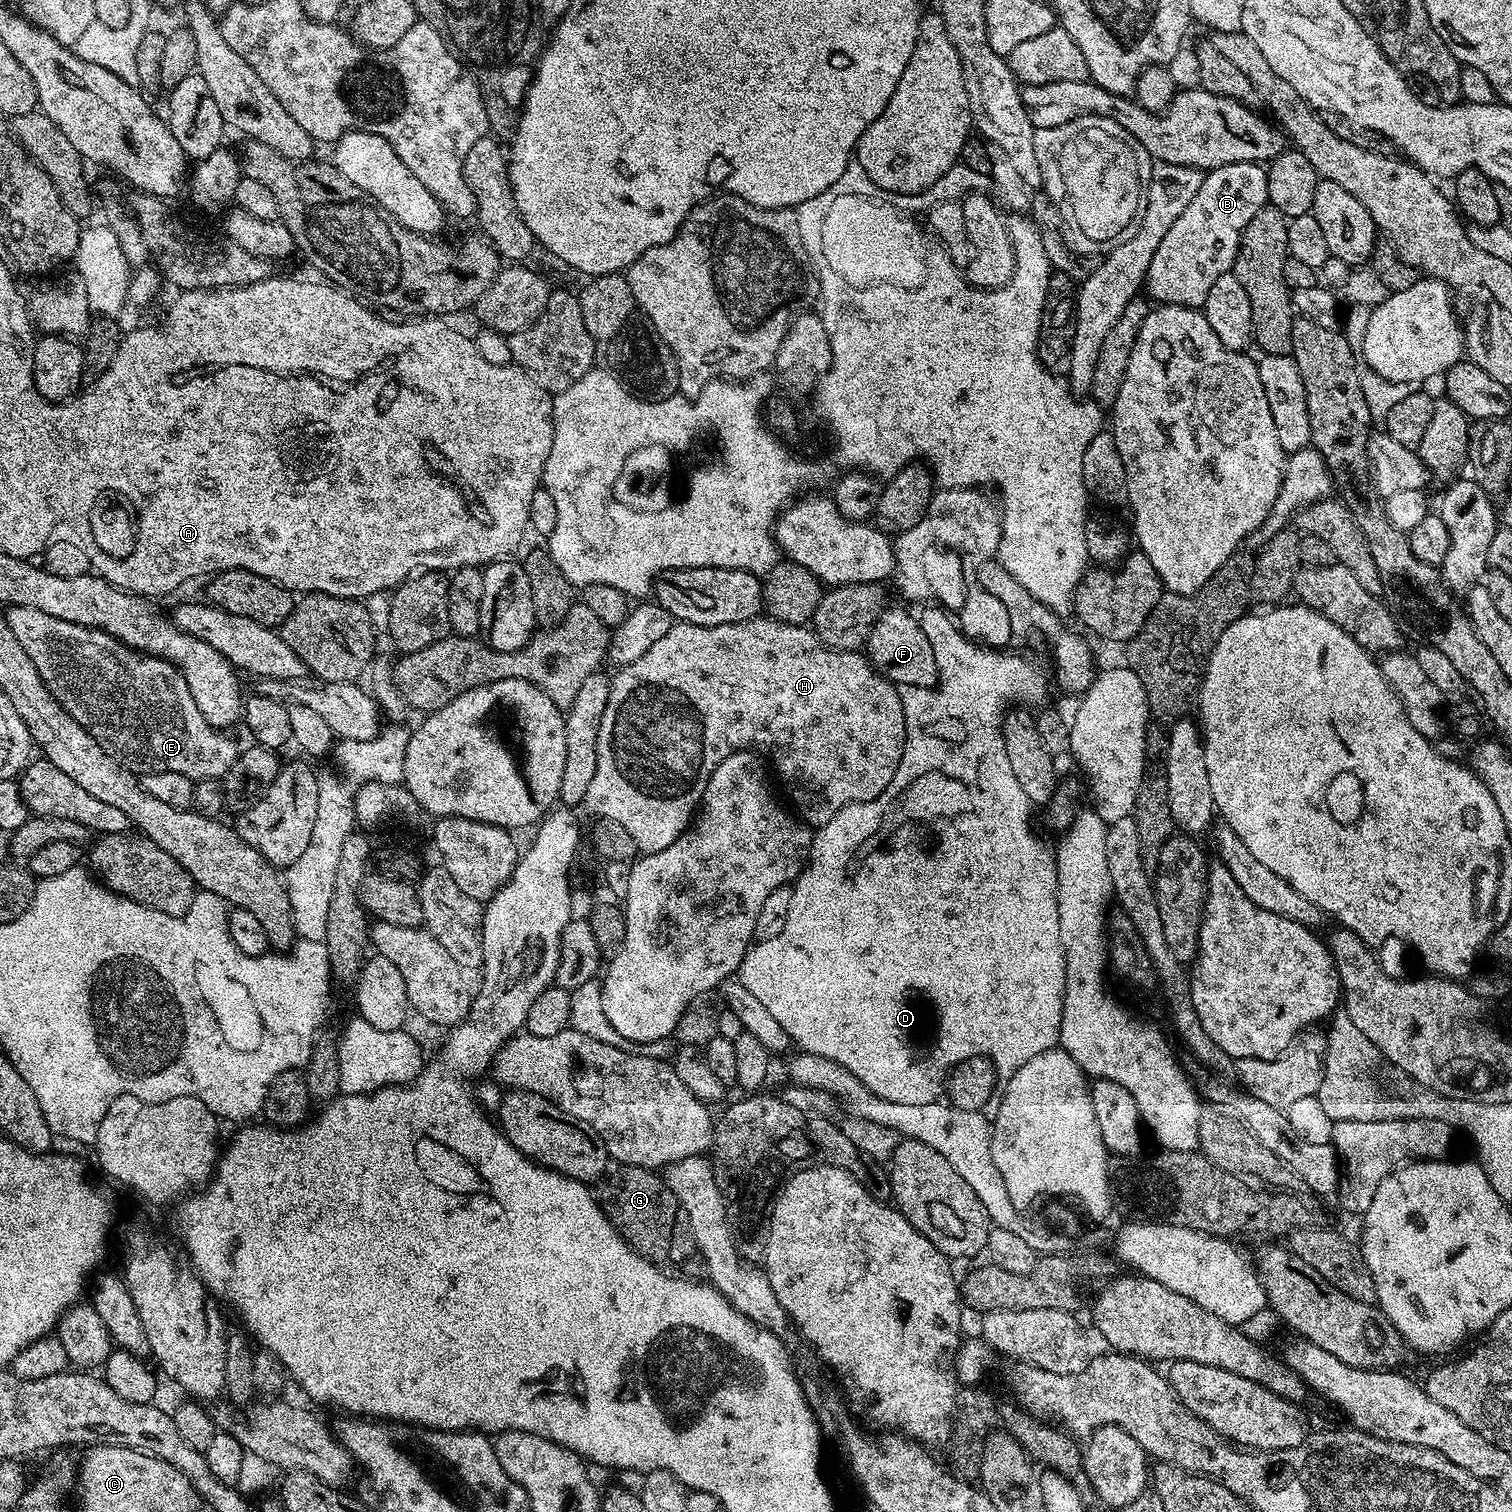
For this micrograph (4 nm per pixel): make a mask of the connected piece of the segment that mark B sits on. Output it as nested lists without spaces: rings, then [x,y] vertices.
[[[1238,162],[1211,169],[1205,175],[1202,186],[1198,187],[1194,198],[1175,219],[1170,230],[1155,250],[1146,277],[1146,292],[1148,290],[1157,305],[1180,304],[1183,308],[1203,309],[1206,298],[1210,294],[1210,286],[1222,278],[1222,274],[1233,271],[1236,256],[1240,253],[1240,239],[1244,229],[1257,219],[1263,208],[1268,204],[1268,173],[1259,163]]]

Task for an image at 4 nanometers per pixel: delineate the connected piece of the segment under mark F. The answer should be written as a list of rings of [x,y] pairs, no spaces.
[[[887,607],[881,611],[866,638],[866,656],[877,673],[886,670],[885,680],[897,686],[919,684],[928,686],[937,679],[936,655],[924,634],[917,617],[902,608]]]

